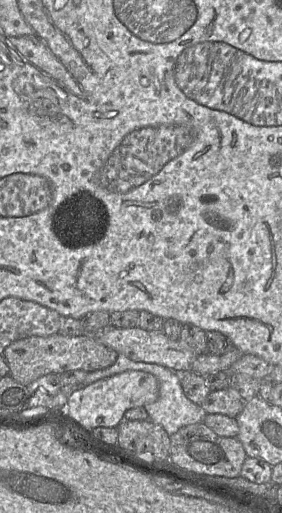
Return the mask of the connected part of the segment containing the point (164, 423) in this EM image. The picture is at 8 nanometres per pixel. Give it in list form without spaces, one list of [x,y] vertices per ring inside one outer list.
[[[121,353],[118,354],[116,361],[111,366],[101,370],[88,372],[83,384],[80,387],[63,387],[62,389],[66,390],[66,392],[70,394],[73,391],[78,390],[82,387],[86,387],[99,379],[108,378],[110,376],[128,370],[140,370],[140,371],[149,372],[155,375],[156,378],[158,379],[159,396],[155,401],[144,405],[144,407],[149,414],[149,420],[151,420],[153,423],[161,425],[169,436],[173,435],[180,428],[184,426],[204,421],[207,412],[203,409],[202,406],[192,402],[185,395],[181,385],[181,374],[156,363],[133,361]]]

